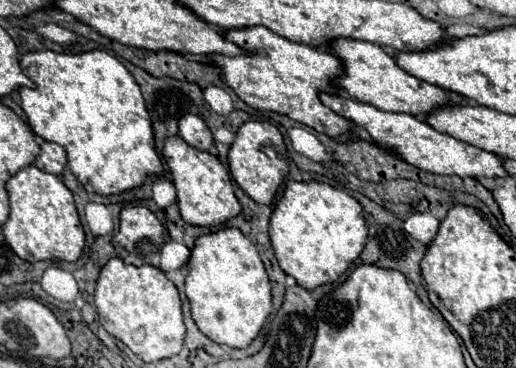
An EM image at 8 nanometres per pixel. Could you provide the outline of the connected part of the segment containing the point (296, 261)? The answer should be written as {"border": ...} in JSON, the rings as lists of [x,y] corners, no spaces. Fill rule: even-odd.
{"border":[[[288,181],[270,217],[270,241],[274,247],[274,255],[282,271],[292,275],[304,289],[316,289],[322,283],[336,281],[350,267],[350,263],[362,253],[366,237],[368,229],[360,203],[348,193],[320,181],[310,181],[310,183]]]}

